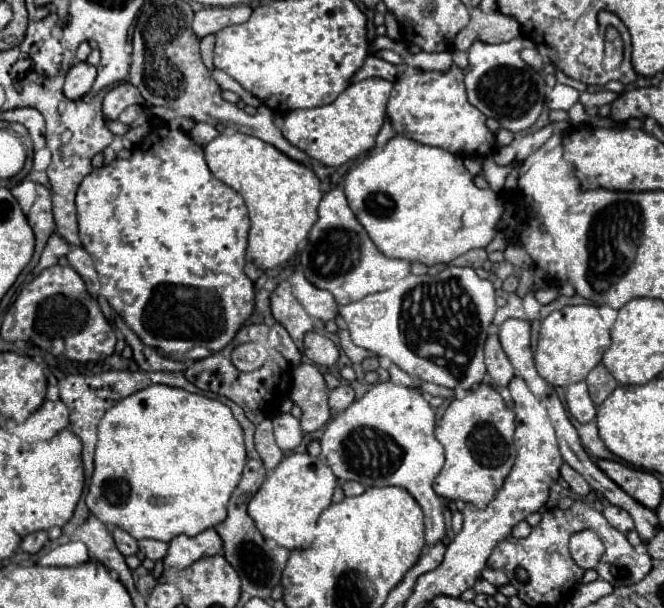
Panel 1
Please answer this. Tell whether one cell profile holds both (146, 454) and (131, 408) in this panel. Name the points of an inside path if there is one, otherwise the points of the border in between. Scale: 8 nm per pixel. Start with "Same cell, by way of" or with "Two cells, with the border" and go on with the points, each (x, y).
Same cell, by way of (145, 442), (142, 432)

